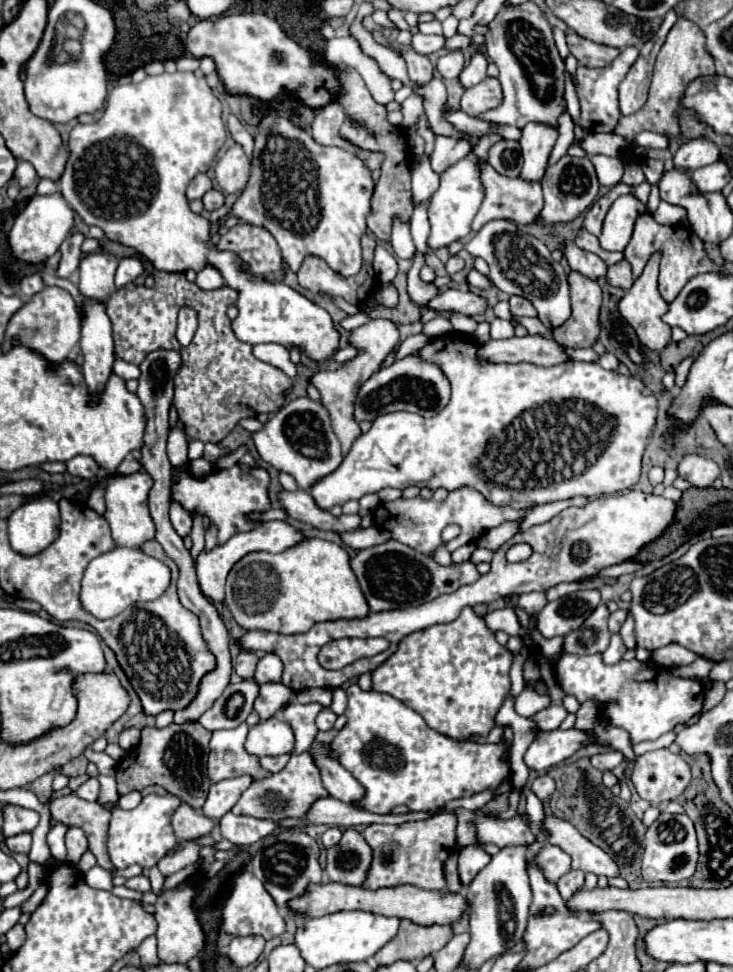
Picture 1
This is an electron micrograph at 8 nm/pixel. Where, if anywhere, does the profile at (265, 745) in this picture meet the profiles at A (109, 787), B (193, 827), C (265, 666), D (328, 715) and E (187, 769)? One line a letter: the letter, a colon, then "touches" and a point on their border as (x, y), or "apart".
A: apart
B: apart
C: apart
D: apart
E: apart

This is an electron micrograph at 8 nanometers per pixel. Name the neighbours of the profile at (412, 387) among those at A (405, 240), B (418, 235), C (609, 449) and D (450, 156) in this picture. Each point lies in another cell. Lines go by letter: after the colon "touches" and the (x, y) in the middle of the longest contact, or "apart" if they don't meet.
A: apart
B: apart
C: touches (411, 412)
D: apart

